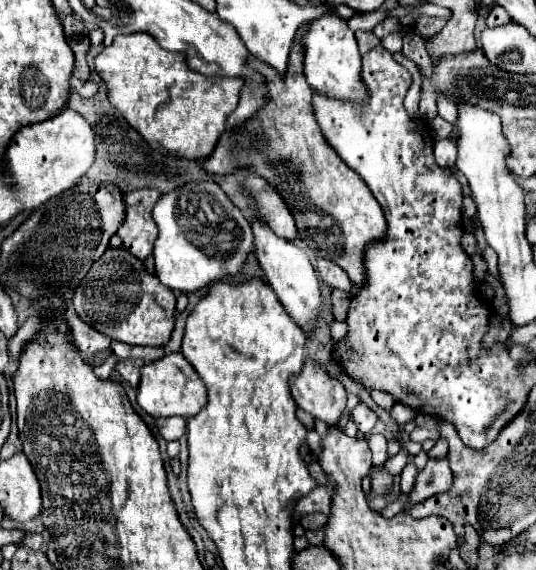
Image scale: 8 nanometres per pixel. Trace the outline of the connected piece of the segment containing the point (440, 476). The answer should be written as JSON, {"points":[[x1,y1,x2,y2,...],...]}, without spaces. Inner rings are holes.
{"points":[[446,457,444,459,430,459,426,469,416,475,414,487,408,493,408,501,406,501,404,509,408,511,416,503,432,497,434,493,444,493,450,487,452,487,452,471,448,467]]}

